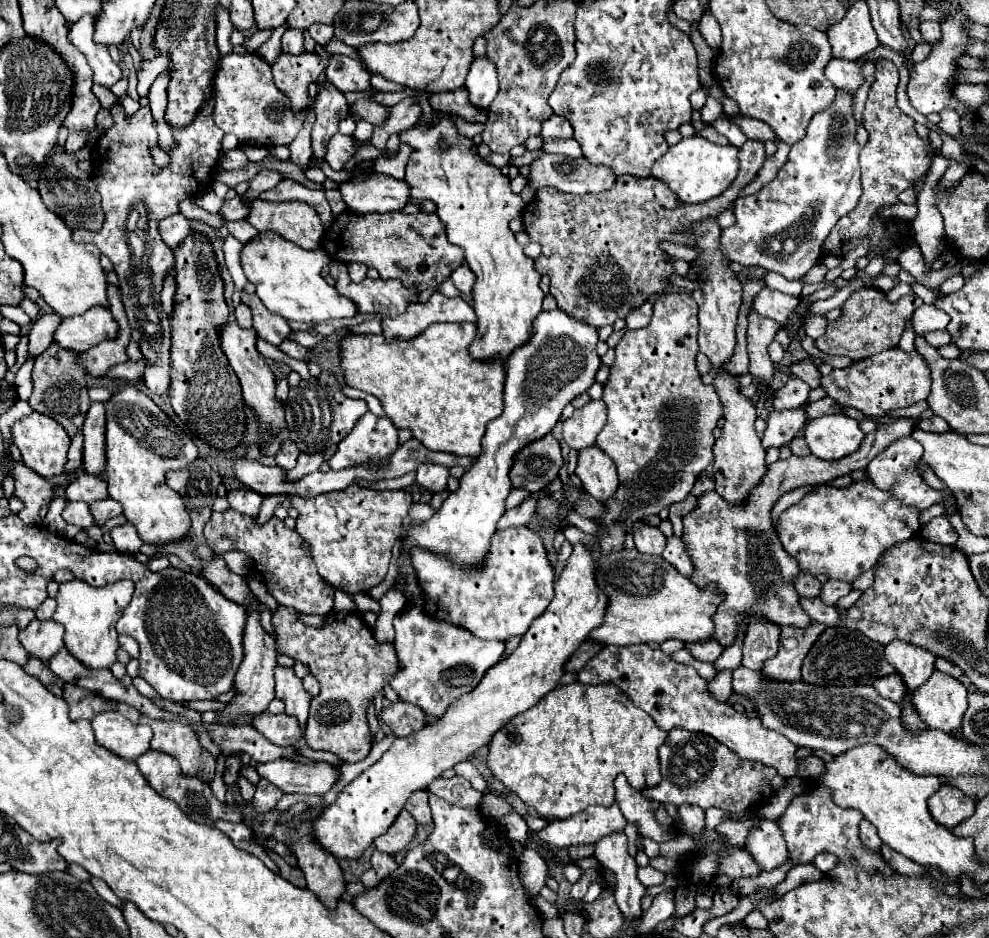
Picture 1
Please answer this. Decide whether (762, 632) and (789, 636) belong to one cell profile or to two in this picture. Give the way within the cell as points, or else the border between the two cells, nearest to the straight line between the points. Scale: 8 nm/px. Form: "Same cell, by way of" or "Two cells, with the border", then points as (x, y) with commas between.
Two cells, with the border (761, 671), (764, 668), (765, 662), (767, 662), (768, 659), (772, 659), (772, 657), (775, 657), (777, 655), (777, 652), (779, 651), (781, 626)

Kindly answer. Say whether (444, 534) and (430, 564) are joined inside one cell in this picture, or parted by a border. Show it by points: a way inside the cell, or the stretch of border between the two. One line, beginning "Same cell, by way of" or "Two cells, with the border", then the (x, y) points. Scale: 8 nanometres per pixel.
Two cells, with the border (424, 603), (424, 594), (413, 566), (411, 550), (420, 548), (437, 556), (445, 555), (449, 562), (455, 563), (463, 572), (471, 572)

